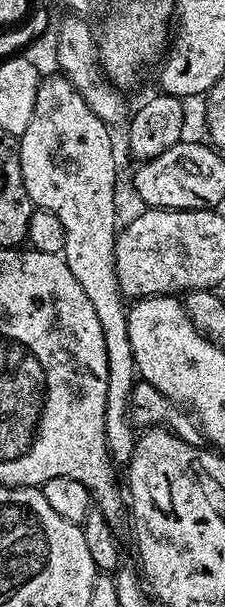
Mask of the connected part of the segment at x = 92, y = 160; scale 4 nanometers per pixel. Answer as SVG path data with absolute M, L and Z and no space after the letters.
M54 73L51 79L43 78L38 86L32 121L28 121L28 129L24 129L17 144L24 189L28 189L28 197L35 208L56 213L56 217L60 217L60 225L64 225L64 249L61 256L66 260L68 269L72 269L72 277L80 281L80 289L84 289L88 301L92 301L92 309L96 309L96 318L100 320L100 329L104 329L104 345L108 353L108 401L104 413L104 433L110 458L115 464L126 465L134 456L136 442L136 428L131 423L131 395L136 382L136 368L132 345L128 341L128 303L117 283L114 264L115 236L120 222L118 223L118 211L114 208L118 163L114 160L114 143L110 140L110 133L111 128L100 117L96 117L96 113L92 113L88 105L84 105L84 97L76 93L73 85L61 73Z

